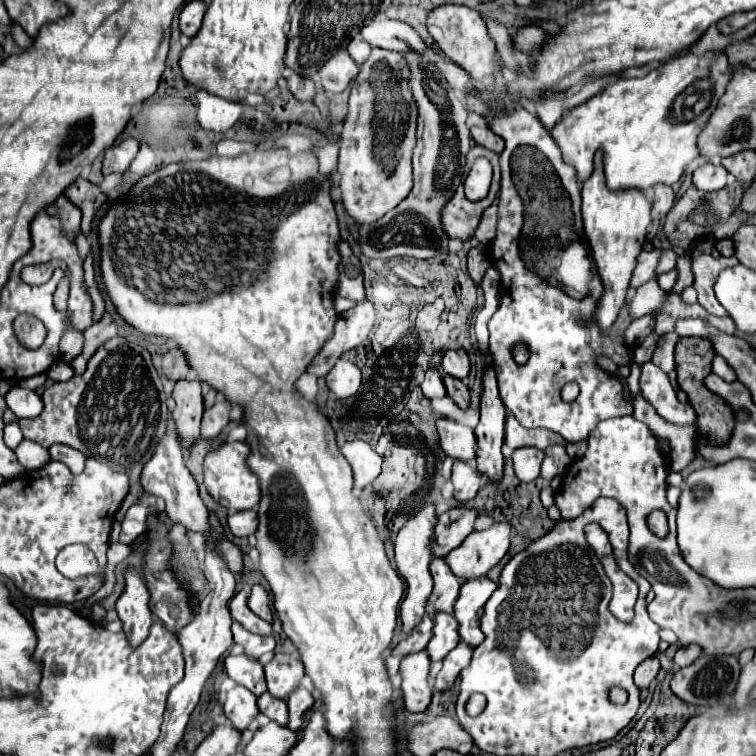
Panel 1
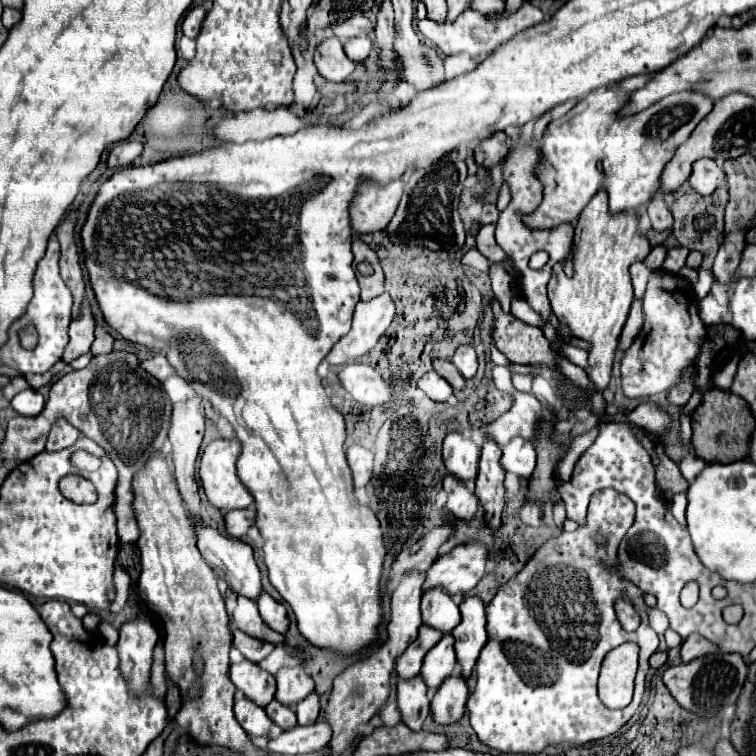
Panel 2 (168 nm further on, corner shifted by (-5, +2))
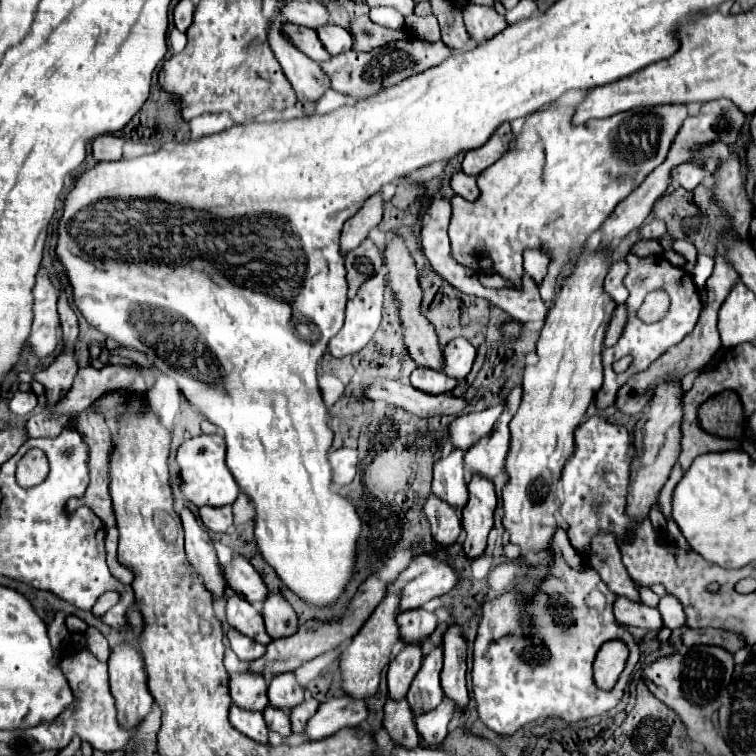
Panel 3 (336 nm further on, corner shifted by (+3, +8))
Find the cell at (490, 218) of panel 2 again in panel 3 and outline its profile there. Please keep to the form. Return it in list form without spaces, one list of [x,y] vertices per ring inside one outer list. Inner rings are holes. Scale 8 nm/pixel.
[[[462,170],[454,172],[454,176],[450,178],[450,186],[452,186],[452,190],[454,190],[456,194],[464,196],[466,200],[476,200],[478,194],[480,194],[480,190],[478,190],[478,186],[476,186],[476,178],[464,174]]]

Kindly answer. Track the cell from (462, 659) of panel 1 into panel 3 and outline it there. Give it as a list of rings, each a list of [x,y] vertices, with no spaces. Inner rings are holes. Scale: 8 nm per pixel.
[[[444,698],[438,708],[430,710],[430,714],[418,716],[416,718],[416,730],[418,730],[420,738],[430,746],[438,746],[446,738],[448,724],[456,716],[456,712],[458,710],[454,708],[454,704],[450,704],[450,700]]]

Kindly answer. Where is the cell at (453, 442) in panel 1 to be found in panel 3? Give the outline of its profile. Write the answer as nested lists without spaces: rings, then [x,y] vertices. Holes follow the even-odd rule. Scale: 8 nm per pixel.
[[[454,450],[450,456],[438,460],[434,466],[434,482],[432,482],[434,496],[446,500],[456,510],[464,508],[468,502],[462,458],[464,458],[464,450]]]

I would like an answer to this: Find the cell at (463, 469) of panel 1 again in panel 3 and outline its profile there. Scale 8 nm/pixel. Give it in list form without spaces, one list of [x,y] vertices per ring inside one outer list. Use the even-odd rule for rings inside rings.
[[[430,494],[430,498],[424,504],[424,516],[428,518],[428,522],[432,526],[432,538],[436,540],[438,546],[448,548],[450,544],[454,544],[458,540],[462,526],[460,526],[458,510],[450,508],[450,504],[446,504],[444,500],[438,500],[434,494]]]

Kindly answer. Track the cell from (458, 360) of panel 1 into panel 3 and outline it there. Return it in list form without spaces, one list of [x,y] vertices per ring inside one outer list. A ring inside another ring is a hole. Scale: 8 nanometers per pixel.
[[[454,338],[444,346],[442,356],[444,356],[442,372],[460,380],[470,372],[476,358],[476,348],[466,338]]]

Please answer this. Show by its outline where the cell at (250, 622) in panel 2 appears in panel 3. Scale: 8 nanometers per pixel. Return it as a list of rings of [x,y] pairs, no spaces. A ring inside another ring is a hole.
[[[232,594],[228,598],[226,614],[228,614],[230,626],[236,628],[238,632],[242,632],[244,636],[248,636],[248,638],[252,638],[252,640],[256,640],[258,644],[264,644],[264,646],[268,646],[272,642],[268,632],[264,630],[262,614],[250,602],[246,602],[242,596]]]

